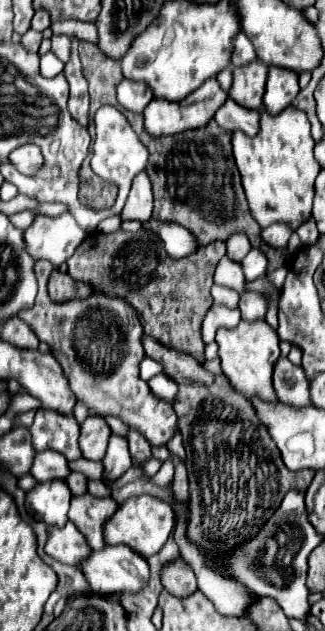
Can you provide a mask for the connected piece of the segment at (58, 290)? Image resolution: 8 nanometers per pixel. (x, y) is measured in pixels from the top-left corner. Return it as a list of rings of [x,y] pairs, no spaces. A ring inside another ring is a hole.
[[[53,270],[49,278],[49,296],[53,302],[61,304],[61,302],[69,302],[71,298],[87,298],[89,292],[93,292],[89,284],[75,282],[69,274],[63,274],[59,270]]]

